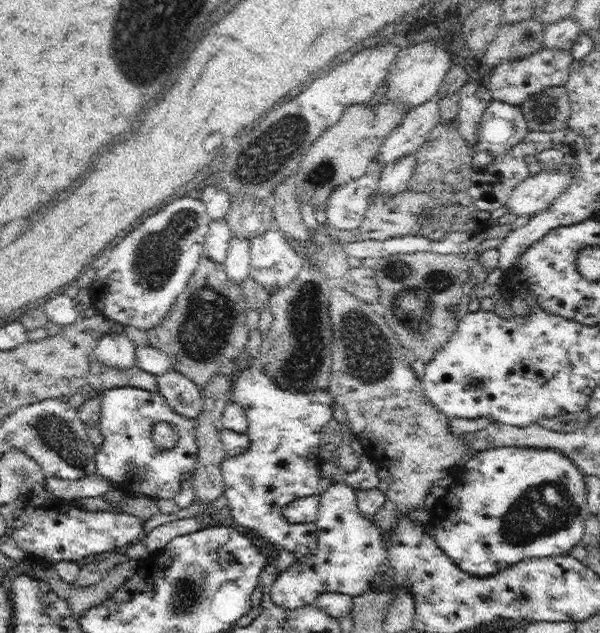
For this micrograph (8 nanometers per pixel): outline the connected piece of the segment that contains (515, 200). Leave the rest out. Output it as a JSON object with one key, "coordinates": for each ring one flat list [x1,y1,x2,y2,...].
{"coordinates":[[563,167,559,171,541,170,535,176,516,185,507,202,507,212,516,216,532,216,540,213,560,196,572,180,571,169]]}

